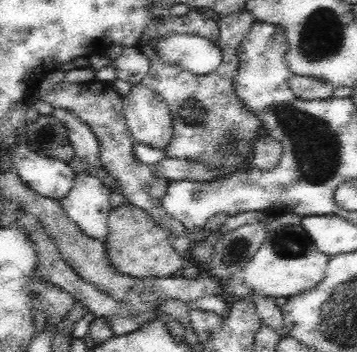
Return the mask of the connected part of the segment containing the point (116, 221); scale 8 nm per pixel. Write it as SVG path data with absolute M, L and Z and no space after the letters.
M124 201L120 206L111 208L107 217L108 233L104 239L108 261L121 274L140 278L168 277L180 274L186 265L171 244L168 233L159 226L149 213Z

